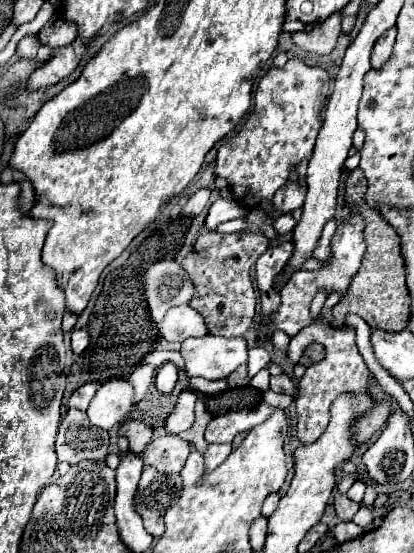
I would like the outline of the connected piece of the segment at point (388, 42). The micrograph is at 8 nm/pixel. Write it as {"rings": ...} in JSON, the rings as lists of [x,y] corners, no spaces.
{"rings":[[[390,28],[388,32],[384,32],[384,36],[378,38],[374,50],[372,50],[372,68],[382,68],[382,64],[390,58],[392,54],[392,46],[394,46],[394,38],[396,38],[396,28]]]}

